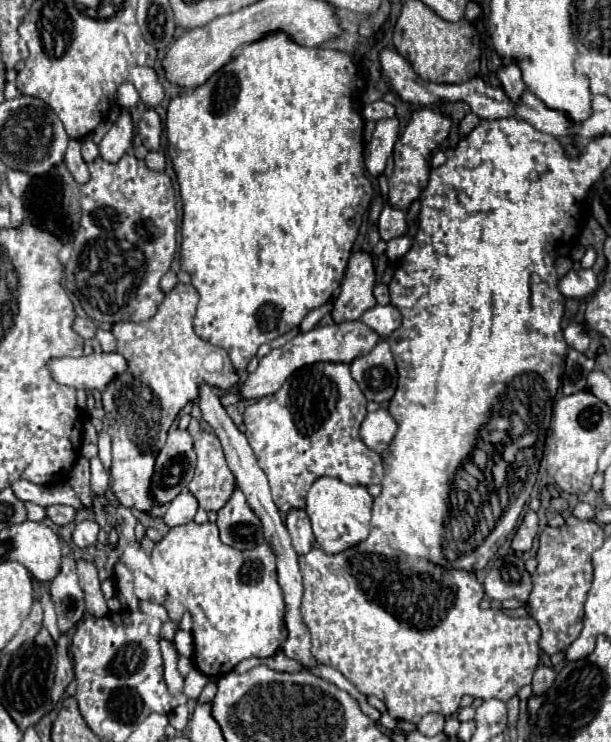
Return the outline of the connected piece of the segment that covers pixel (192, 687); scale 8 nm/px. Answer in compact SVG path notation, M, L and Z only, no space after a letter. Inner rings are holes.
M193 668L187 676L185 676L185 694L189 696L189 698L193 698L193 700L197 700L197 696L201 694L201 690L203 690L203 686L207 684L209 680L197 670L197 668Z

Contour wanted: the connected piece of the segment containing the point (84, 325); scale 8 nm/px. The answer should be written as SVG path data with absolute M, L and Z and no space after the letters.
M75 318L73 320L73 330L81 336L81 338L85 338L85 340L91 340L93 336L95 336L95 322L91 320L91 318Z

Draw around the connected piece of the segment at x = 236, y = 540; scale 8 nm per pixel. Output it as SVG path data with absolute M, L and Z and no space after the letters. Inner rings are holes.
M235 490L227 506L219 510L217 528L219 528L221 542L231 548L251 550L257 544L263 544L261 522L247 506L247 500L239 490Z

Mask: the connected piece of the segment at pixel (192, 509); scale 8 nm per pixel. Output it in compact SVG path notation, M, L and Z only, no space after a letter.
M183 492L183 494L179 494L179 496L169 504L169 510L167 510L167 514L165 514L163 520L165 520L165 524L167 524L169 528L175 528L175 526L183 526L183 524L191 522L193 516L195 516L195 512L197 512L197 502L195 502L195 498L191 498L191 494Z

